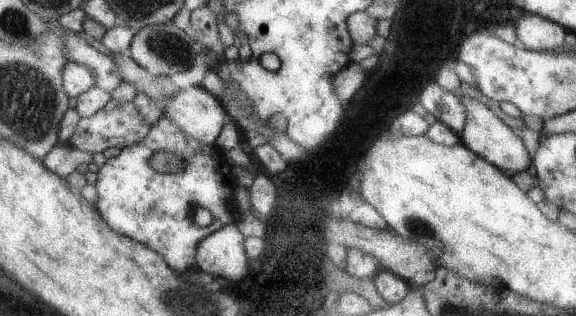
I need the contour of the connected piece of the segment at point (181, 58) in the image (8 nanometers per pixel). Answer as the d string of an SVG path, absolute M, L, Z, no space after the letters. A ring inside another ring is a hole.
M175 21L142 29L136 35L133 45L134 58L150 72L165 77L193 69L202 52L202 45L197 37L191 37L181 27L177 27Z

